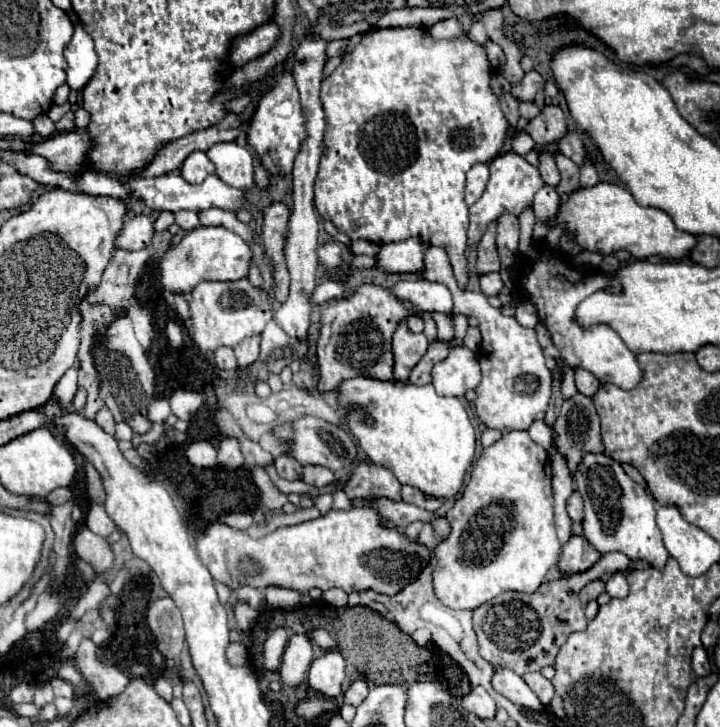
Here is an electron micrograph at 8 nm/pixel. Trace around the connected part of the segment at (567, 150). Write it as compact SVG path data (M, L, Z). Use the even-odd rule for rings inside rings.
M568 131L556 145L558 145L558 151L560 151L562 155L566 155L566 157L570 157L574 163L582 165L584 157L586 157L586 151L584 151L584 145L582 145L582 141L580 141L580 137L578 137L576 131Z

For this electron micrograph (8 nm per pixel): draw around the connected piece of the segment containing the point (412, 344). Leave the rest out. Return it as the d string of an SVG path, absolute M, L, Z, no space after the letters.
M402 321L392 339L392 353L394 353L394 379L406 381L410 371L418 365L418 361L426 355L428 341L424 333L410 333L406 321Z

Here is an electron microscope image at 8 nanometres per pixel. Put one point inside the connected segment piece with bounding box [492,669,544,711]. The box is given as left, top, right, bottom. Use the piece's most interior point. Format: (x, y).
(505, 681)

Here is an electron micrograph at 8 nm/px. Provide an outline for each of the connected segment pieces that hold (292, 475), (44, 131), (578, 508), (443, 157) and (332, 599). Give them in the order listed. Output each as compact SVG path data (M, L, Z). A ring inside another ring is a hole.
M282 453L280 457L276 457L276 459L274 459L274 465L276 465L276 471L278 471L278 475L280 475L282 479L296 481L296 479L302 477L302 465L300 465L294 457L290 457L290 455L286 455L286 453Z
M38 115L38 119L34 119L32 123L34 123L34 127L36 127L36 133L40 133L42 137L52 137L52 135L58 133L56 125L50 121L48 115Z
M574 491L572 495L570 495L570 499L568 499L568 503L566 503L566 511L568 511L568 515L570 515L570 519L572 521L582 521L582 497L580 497L580 493L578 491Z
M406 27L406 29L370 29L364 33L362 41L344 57L344 61L322 81L320 99L324 105L324 115L328 119L326 131L324 131L324 155L320 159L320 171L314 185L314 203L322 219L332 221L338 231L346 233L350 239L368 239L376 245L388 243L388 241L402 241L410 235L426 235L430 243L436 243L438 247L444 247L450 263L454 267L454 275L458 281L458 287L464 291L468 285L468 261L466 261L466 245L468 245L468 205L464 201L464 187L466 187L466 173L476 163L488 163L492 161L502 145L506 143L506 133L510 129L508 119L504 117L500 109L500 101L490 89L490 77L492 67L486 55L484 45L474 43L468 35L460 35L454 39L442 39L436 41L430 37L426 29Z
M328 589L328 591L322 593L322 599L330 605L336 605L336 607L346 607L348 605L348 595L342 589Z

